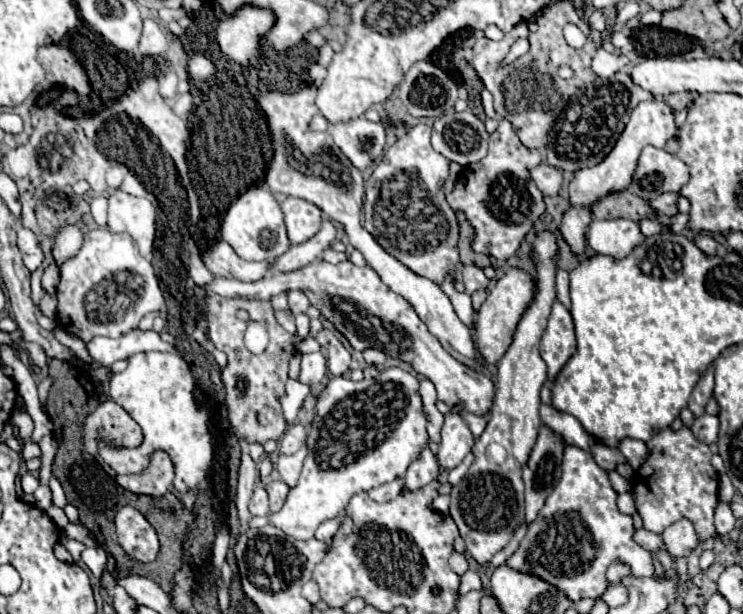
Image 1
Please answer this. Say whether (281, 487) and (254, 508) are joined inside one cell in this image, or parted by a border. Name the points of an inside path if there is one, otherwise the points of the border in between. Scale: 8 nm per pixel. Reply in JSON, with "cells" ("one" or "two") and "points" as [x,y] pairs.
{"cells":"two","points":[[264,484],[270,502],[270,513]]}

